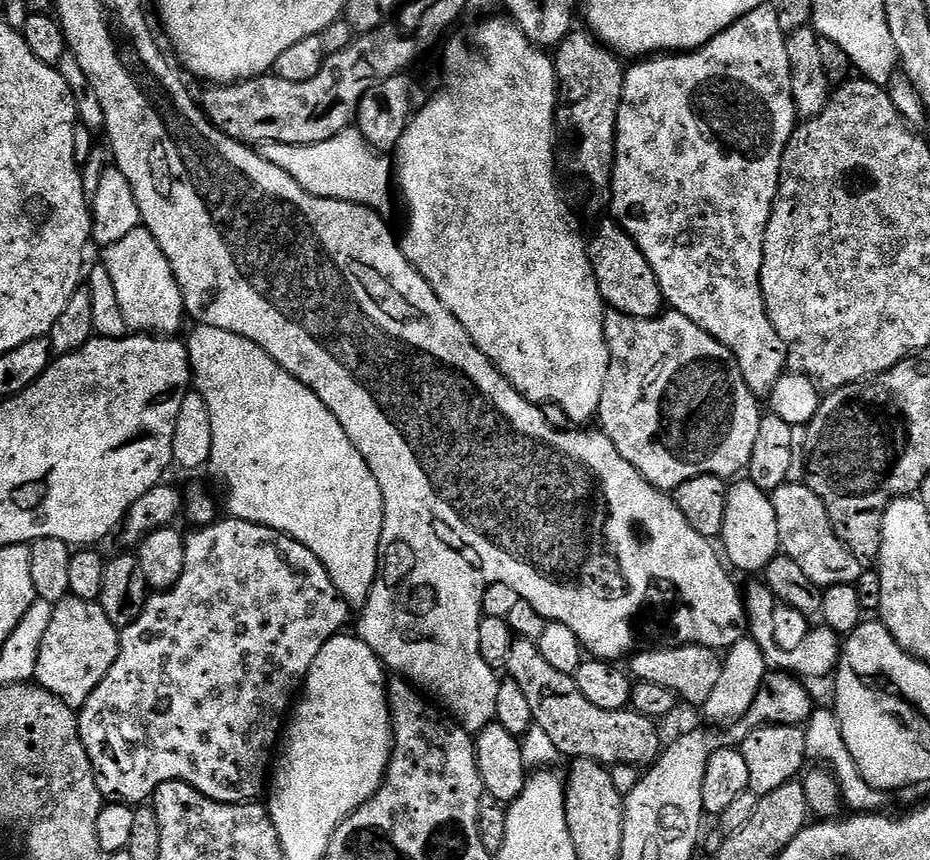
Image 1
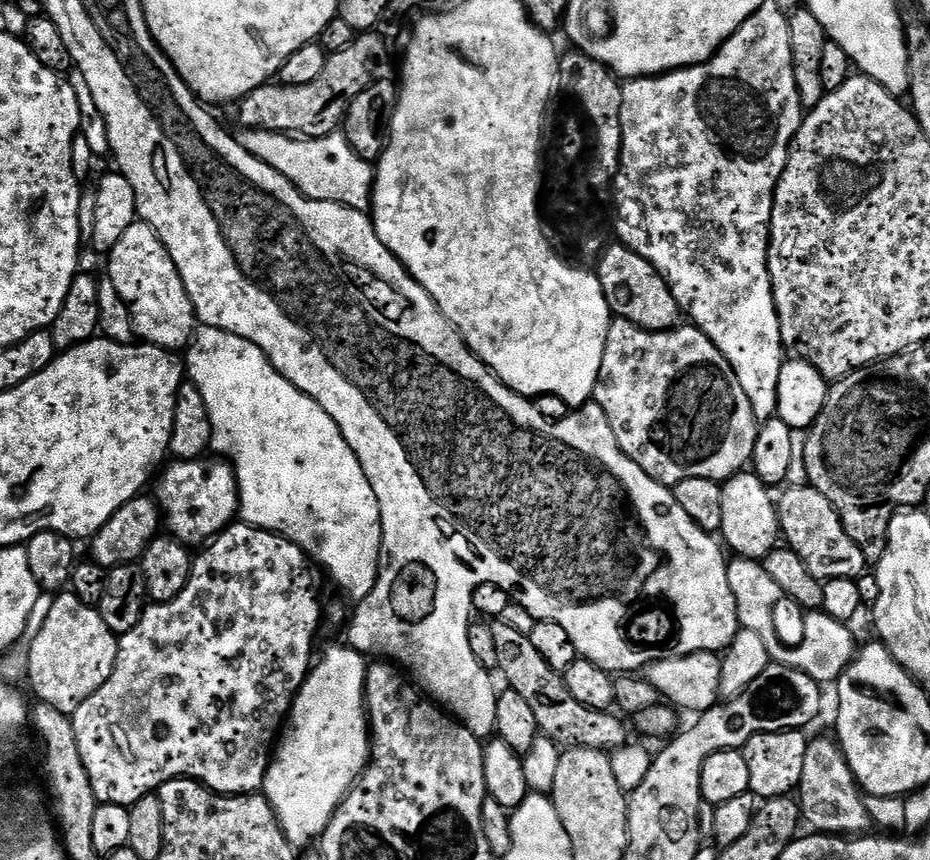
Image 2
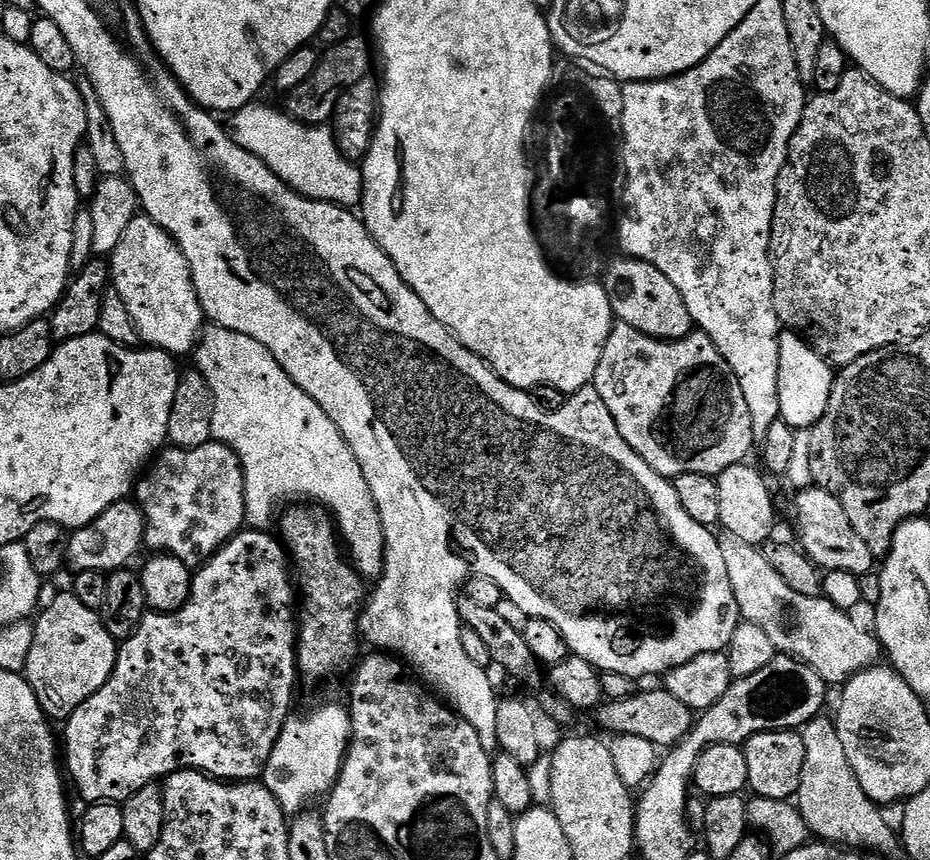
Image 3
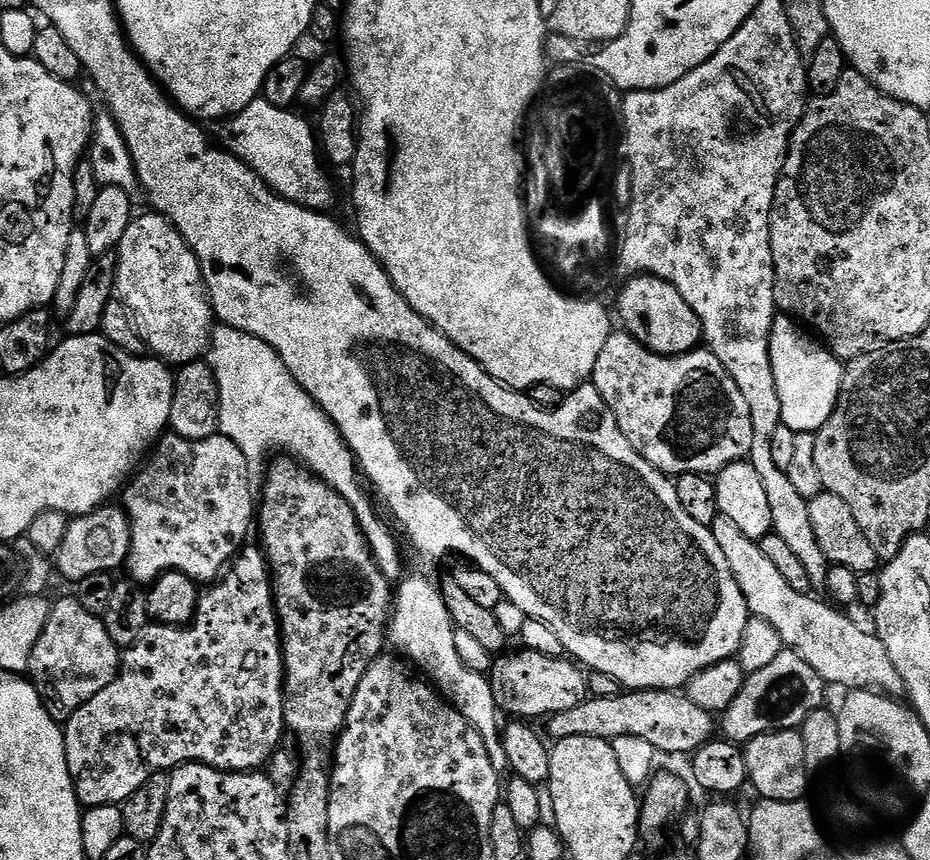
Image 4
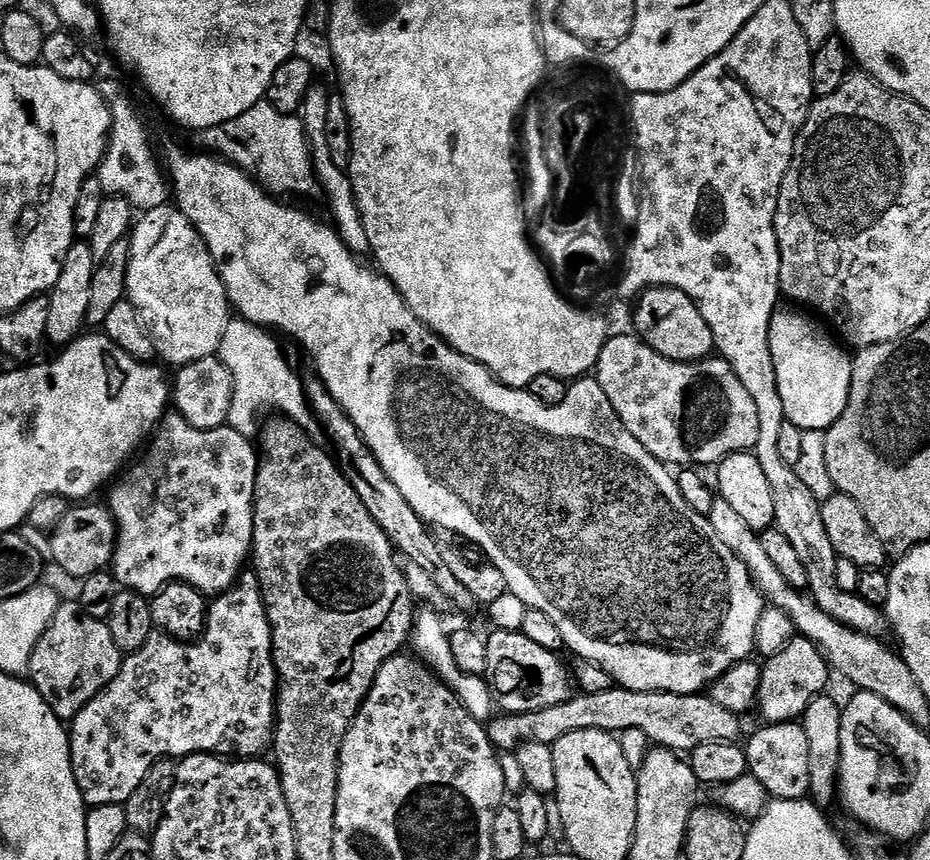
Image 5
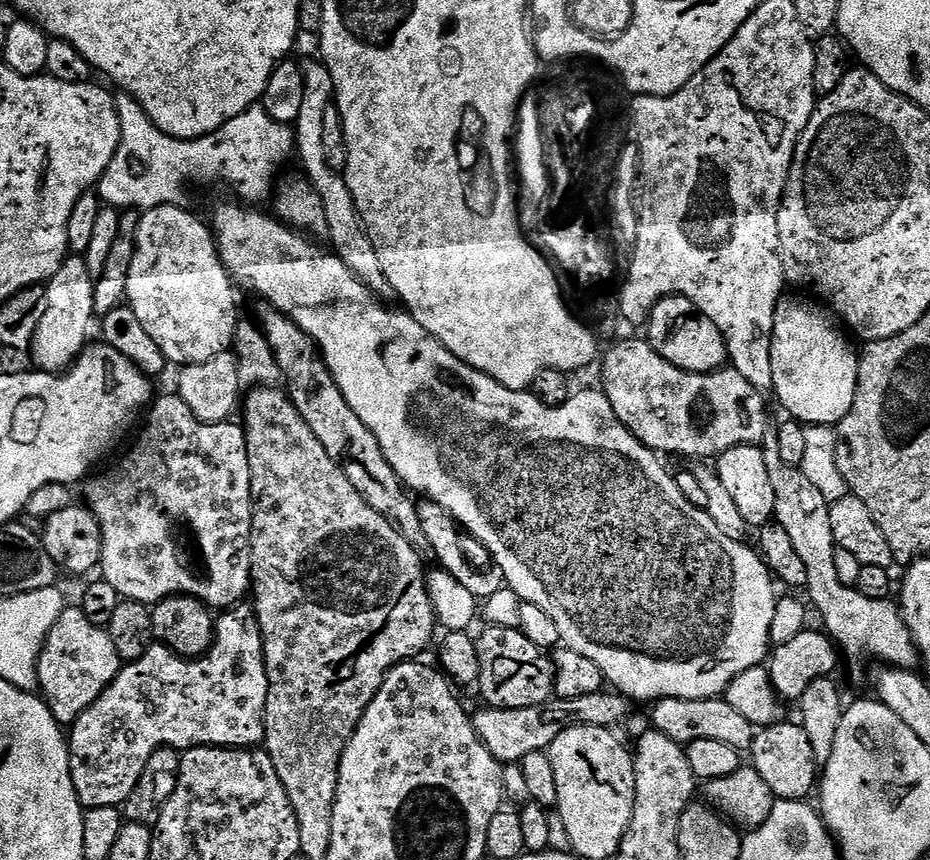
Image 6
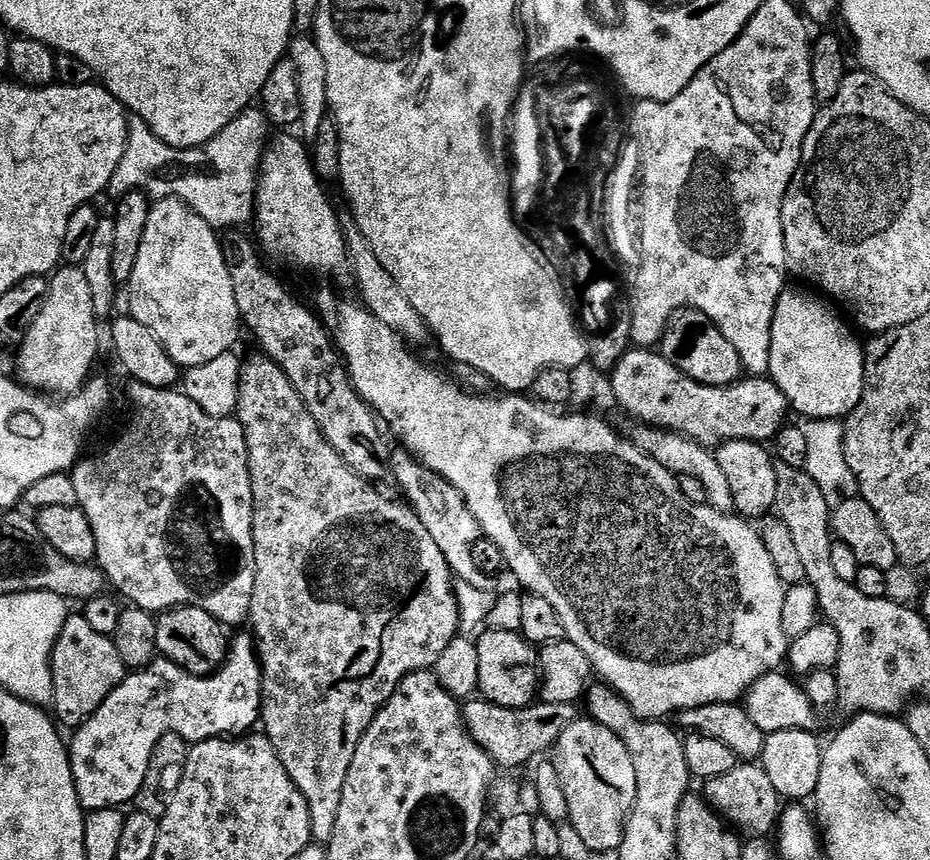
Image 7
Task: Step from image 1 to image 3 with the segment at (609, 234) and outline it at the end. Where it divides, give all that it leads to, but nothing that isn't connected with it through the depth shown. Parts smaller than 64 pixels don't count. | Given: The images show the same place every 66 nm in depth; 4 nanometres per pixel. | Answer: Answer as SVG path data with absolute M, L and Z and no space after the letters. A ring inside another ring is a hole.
M619 258L608 268L608 277L602 280L608 292L613 317L626 326L634 326L644 336L652 336L655 340L685 340L692 335L694 325L690 318L690 310L686 310L686 302L682 294L662 270L658 270L645 260Z

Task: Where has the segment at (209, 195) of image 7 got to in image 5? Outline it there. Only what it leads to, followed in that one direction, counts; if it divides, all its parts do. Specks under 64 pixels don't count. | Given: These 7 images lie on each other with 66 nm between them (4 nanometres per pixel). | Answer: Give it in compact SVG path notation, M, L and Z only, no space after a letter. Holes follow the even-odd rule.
M116 80L99 81L98 87L112 114L112 128L107 150L96 171L104 194L107 197L122 197L130 202L133 211L142 214L165 207L172 194L170 184L161 165L159 168L156 162L148 132L131 98L124 93L123 86ZM261 102L250 106L246 114L238 114L238 118L199 133L198 140L208 147L205 149L209 153L215 154L221 160L227 160L230 164L238 165L269 194L288 198L284 196L308 196L312 191L317 191L316 175L312 169L312 149L308 146L308 136L304 132L304 124L299 115L282 114L274 110L272 104Z

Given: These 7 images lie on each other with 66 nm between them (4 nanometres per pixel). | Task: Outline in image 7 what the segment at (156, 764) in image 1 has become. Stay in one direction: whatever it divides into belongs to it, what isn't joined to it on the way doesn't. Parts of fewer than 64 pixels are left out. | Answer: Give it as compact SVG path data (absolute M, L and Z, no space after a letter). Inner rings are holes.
M245 634L231 641L230 651L224 665L212 672L209 676L195 676L186 670L182 670L182 666L178 666L174 662L157 658L152 663L146 665L145 668L132 670L124 677L124 681L117 686L114 694L110 694L110 698L106 698L106 702L102 702L102 706L98 706L98 710L94 710L92 717L88 719L80 728L75 729L71 733L70 743L68 744L68 757L70 758L70 766L72 767L72 777L74 778L74 786L76 793L80 799L80 807L88 812L97 812L103 808L120 808L124 804L131 805L135 801L138 790L142 786L142 778L146 778L146 770L150 766L150 754L154 754L154 746L158 746L158 742L166 735L173 732L187 740L189 745L201 744L204 740L219 740L221 738L235 738L253 731L252 728L261 723L260 703L262 702L262 670L260 669L260 657L256 654L256 642L251 635Z

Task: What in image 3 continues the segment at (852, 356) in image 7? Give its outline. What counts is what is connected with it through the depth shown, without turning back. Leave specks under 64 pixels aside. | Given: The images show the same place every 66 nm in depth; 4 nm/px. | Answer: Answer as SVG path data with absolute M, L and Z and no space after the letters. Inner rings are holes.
M781 331L780 349L778 350L778 402L780 419L785 420L791 428L797 430L811 429L813 424L826 414L830 402L833 365L814 351L810 345L797 336L795 332Z

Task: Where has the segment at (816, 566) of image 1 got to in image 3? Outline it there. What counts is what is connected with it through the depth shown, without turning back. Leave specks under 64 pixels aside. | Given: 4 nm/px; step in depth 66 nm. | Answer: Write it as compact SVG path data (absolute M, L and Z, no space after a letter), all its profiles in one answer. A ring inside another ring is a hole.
M811 486L803 489L796 500L796 532L800 535L799 547L824 572L849 572L855 576L866 576L873 571L874 557L870 546L858 538L858 530L850 526L842 502L826 490Z

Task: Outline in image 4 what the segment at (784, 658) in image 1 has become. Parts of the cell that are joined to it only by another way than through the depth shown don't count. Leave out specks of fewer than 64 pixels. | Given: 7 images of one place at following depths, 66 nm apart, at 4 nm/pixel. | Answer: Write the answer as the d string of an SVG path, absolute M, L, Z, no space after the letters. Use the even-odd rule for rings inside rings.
M719 515L710 527L722 554L726 554L726 560L734 570L749 613L755 619L770 622L770 626L778 630L781 642L806 658L824 679L825 685L841 684L847 690L875 690L893 698L905 691L903 678L875 631L859 628L850 617L840 613L843 611L839 607L823 604L815 600L815 595L794 590L794 586L790 586L790 582L786 582L786 578L782 578L781 572L772 565L770 558L762 554L759 543L746 538L730 518Z

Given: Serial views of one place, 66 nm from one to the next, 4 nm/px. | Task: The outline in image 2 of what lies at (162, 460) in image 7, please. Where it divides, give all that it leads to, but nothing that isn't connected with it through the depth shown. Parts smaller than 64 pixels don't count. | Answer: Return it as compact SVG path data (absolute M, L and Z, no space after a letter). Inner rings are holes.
M203 459L176 460L172 462L172 465L169 463L163 469L165 472L164 477L160 480L160 485L157 486L156 492L154 491L167 531L185 546L193 546L192 544L204 546L215 540L229 524L237 519L240 511L239 484L236 481L236 472L232 469L231 464L227 462L216 462L220 464L204 463Z

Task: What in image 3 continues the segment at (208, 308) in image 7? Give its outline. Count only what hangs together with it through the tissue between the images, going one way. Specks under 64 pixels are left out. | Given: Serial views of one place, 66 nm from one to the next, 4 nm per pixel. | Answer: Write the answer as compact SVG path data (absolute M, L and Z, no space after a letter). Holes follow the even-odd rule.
M143 214L134 217L122 234L122 242L118 242L118 246L112 251L110 280L122 302L126 302L126 310L130 310L130 318L134 318L136 333L145 345L158 348L173 358L181 358L180 356L186 355L187 352L189 355L195 349L205 327L206 317L194 290L190 266L174 238L169 232L162 230L162 226L158 226Z

